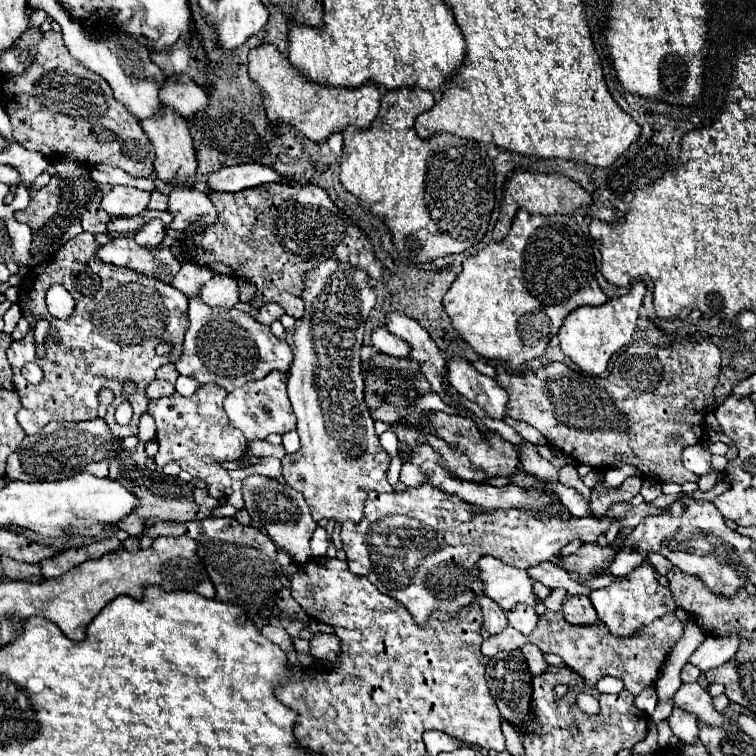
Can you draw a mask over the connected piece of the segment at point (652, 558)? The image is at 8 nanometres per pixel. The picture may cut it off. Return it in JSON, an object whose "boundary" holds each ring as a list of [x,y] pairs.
{"boundary":[[[651,553],[651,555],[647,557],[647,561],[653,565],[653,569],[655,569],[659,575],[667,575],[667,573],[669,573],[669,569],[673,567],[673,565],[671,565],[671,561],[669,561],[667,557],[659,555],[659,553]]]}

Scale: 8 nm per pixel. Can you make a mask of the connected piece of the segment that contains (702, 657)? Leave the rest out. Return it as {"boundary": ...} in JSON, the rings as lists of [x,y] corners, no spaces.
{"boundary":[[[707,637],[693,651],[693,655],[689,657],[689,663],[695,665],[695,667],[699,667],[705,673],[709,669],[715,669],[715,667],[727,663],[735,655],[737,647],[739,647],[739,639],[735,639],[735,637],[727,637],[727,639]]]}

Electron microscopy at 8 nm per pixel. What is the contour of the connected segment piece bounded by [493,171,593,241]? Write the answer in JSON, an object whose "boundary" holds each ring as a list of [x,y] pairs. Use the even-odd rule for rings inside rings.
{"boundary":[[[515,171],[507,185],[505,185],[505,199],[501,203],[501,215],[499,215],[499,221],[495,225],[495,231],[493,231],[493,241],[503,241],[505,235],[509,235],[509,227],[511,227],[511,221],[515,217],[515,213],[523,207],[527,209],[531,215],[557,215],[557,213],[563,213],[563,215],[571,215],[575,213],[579,207],[583,205],[589,205],[593,203],[591,195],[579,187],[575,181],[563,177],[563,175],[545,175],[545,173],[529,173],[529,171]]]}

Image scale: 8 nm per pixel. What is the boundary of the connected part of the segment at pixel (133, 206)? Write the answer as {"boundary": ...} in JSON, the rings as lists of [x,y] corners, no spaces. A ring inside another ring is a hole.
{"boundary":[[[115,185],[109,193],[103,195],[101,207],[111,217],[133,217],[139,215],[149,203],[149,193],[129,187],[129,185]]]}

